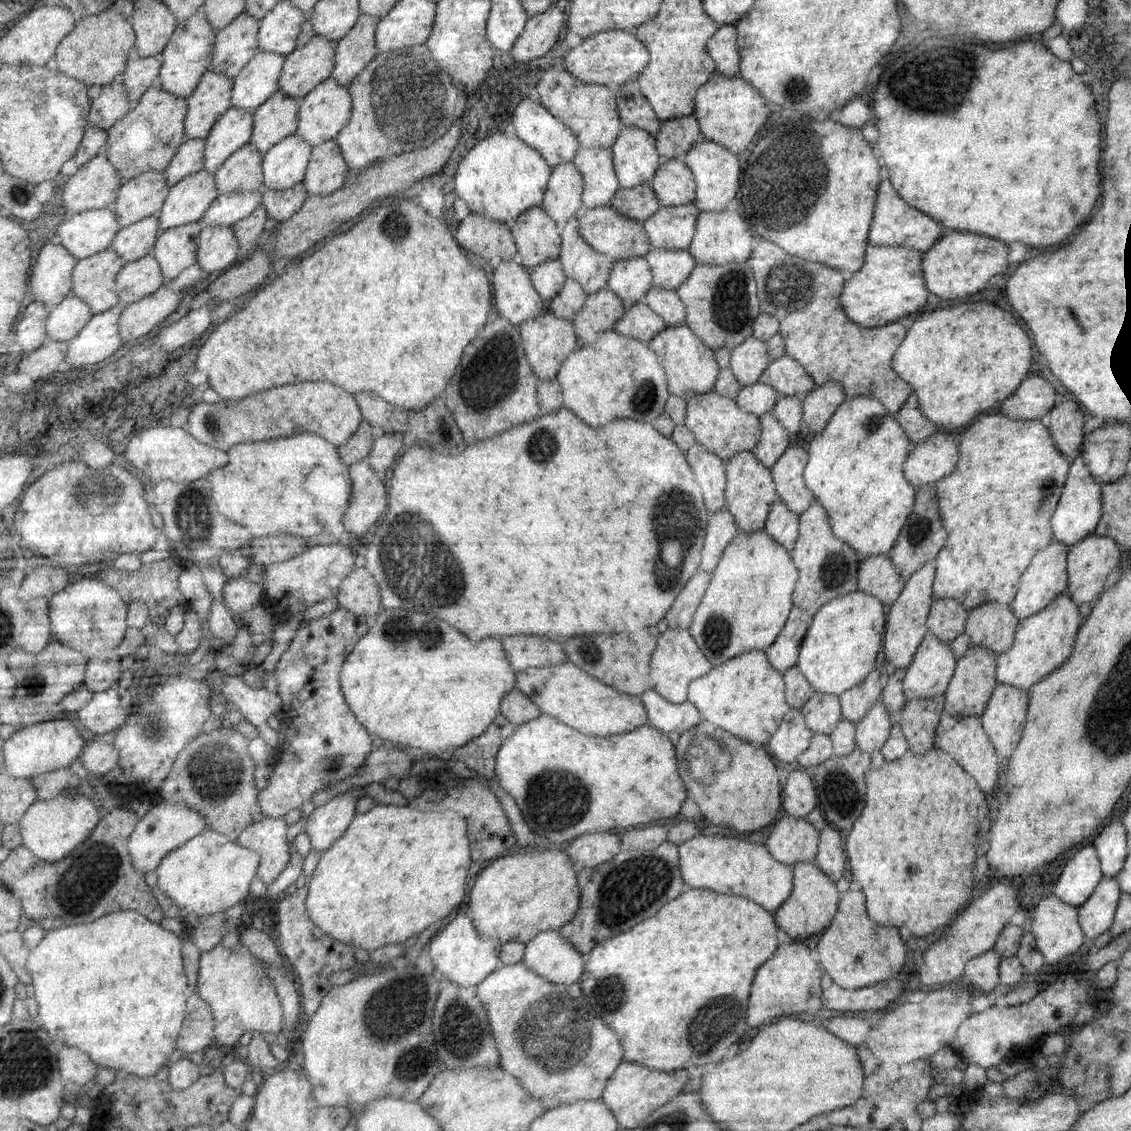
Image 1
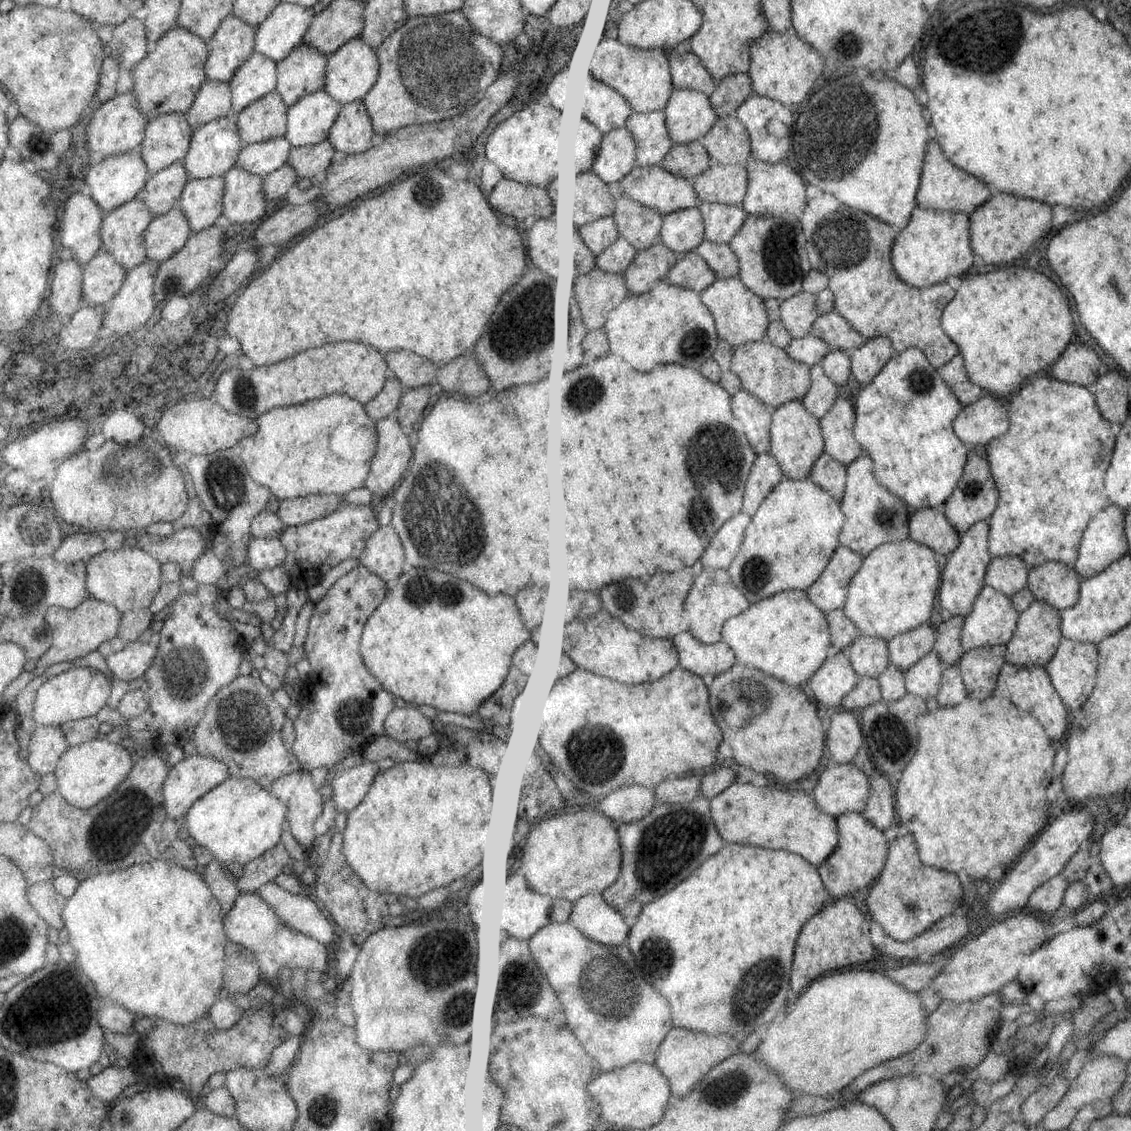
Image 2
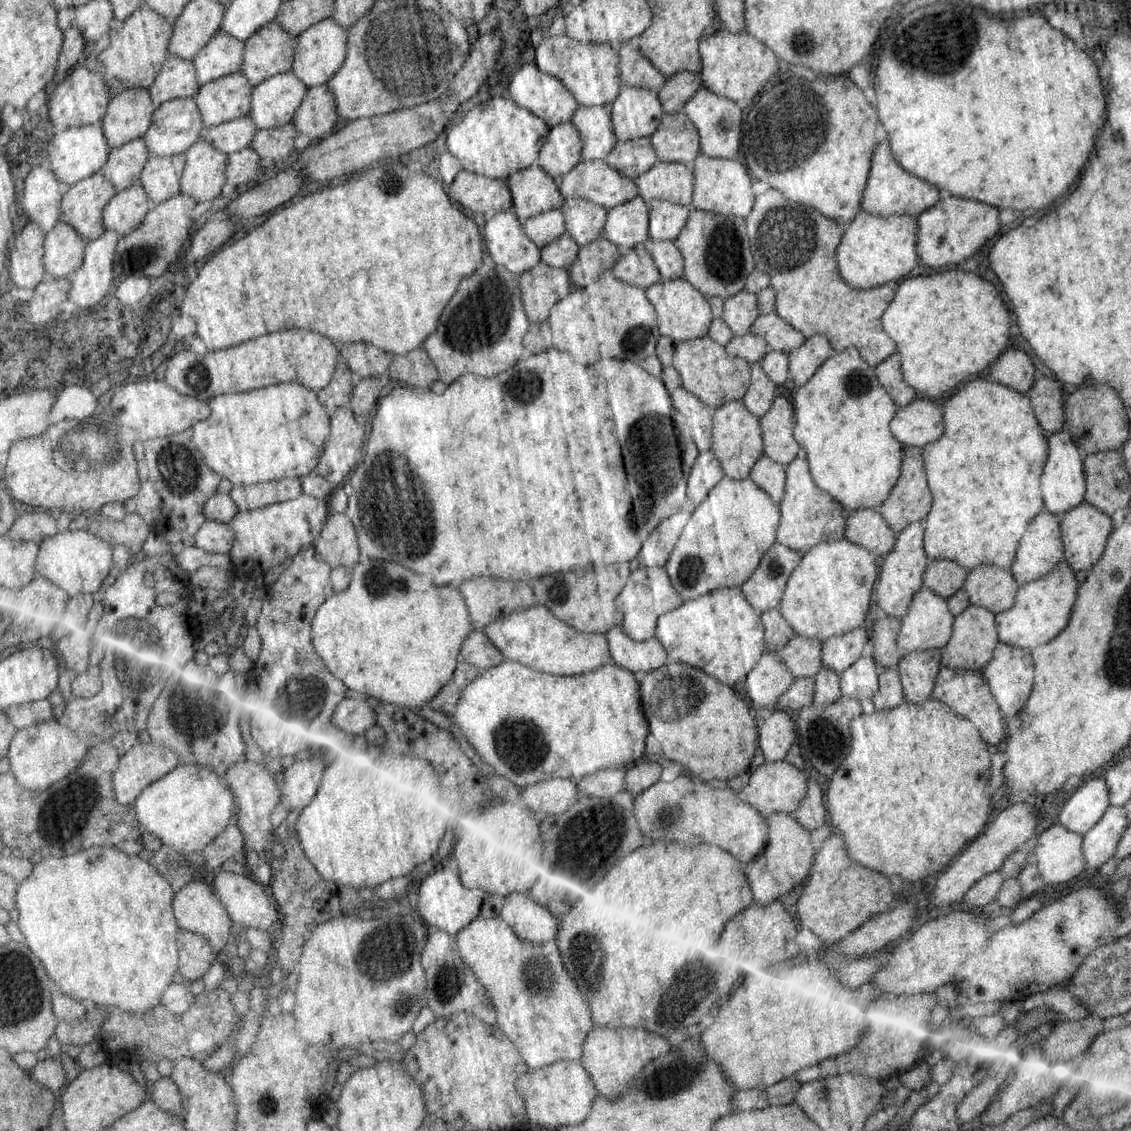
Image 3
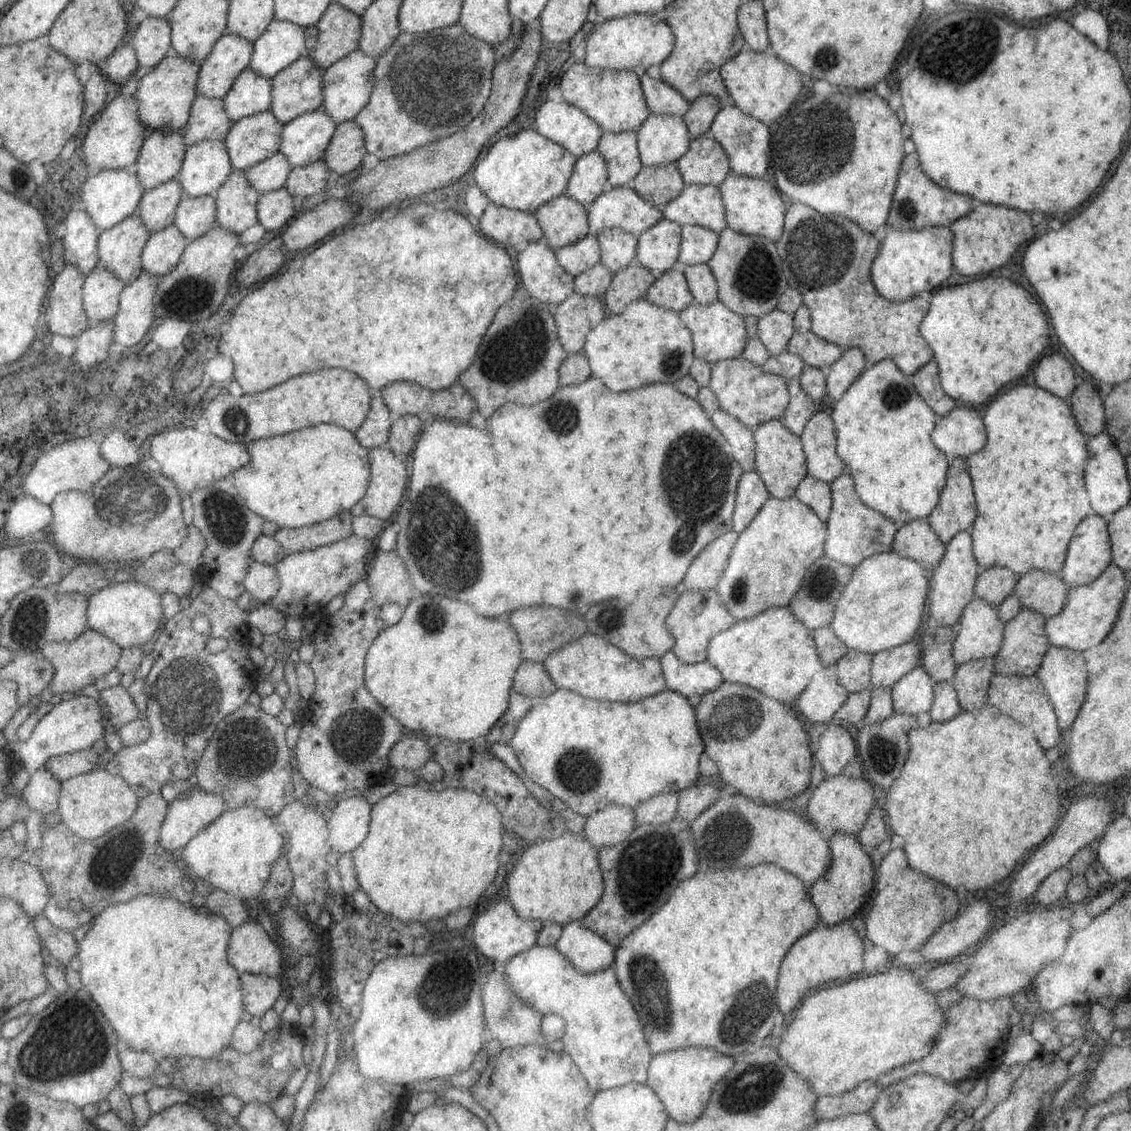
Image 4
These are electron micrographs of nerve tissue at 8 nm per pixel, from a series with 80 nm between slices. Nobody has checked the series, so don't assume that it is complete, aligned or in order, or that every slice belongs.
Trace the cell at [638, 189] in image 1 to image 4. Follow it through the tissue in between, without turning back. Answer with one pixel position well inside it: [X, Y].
[659, 185]

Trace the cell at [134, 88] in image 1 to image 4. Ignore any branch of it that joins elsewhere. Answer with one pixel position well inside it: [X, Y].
[153, 41]

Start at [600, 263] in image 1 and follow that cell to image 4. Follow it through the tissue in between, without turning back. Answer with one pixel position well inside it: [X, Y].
[618, 248]

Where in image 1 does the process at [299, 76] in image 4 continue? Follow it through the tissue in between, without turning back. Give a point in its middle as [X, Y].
[277, 117]

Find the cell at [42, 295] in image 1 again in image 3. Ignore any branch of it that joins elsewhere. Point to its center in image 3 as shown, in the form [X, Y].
[44, 198]

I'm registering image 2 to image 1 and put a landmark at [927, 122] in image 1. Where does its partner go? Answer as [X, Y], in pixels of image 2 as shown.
[973, 81]

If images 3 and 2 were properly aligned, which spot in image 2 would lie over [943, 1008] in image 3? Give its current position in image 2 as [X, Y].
[1019, 1006]

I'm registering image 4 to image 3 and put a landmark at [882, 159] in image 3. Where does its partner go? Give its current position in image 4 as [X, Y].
[911, 169]

